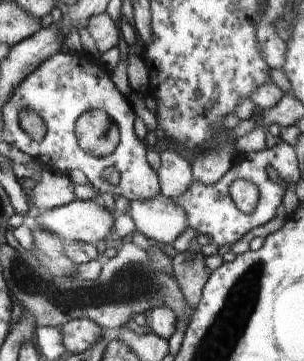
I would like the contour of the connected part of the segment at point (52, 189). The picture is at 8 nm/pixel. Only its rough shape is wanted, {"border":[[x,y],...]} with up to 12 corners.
{"border":[[46,168],[32,191],[35,207],[76,200],[69,175]]}

